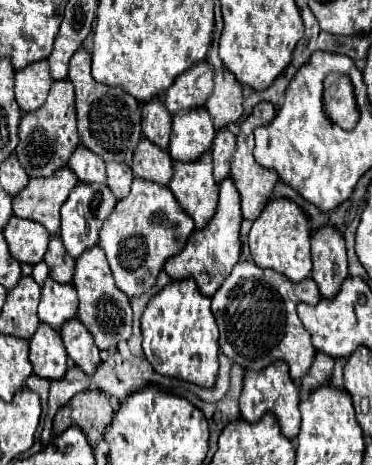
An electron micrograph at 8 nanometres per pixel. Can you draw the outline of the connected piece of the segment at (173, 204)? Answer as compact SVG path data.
M135 178L129 196L117 202L115 210L99 230L99 246L107 254L117 288L129 298L145 294L155 284L165 260L185 246L193 230L191 216L187 216L167 186Z

